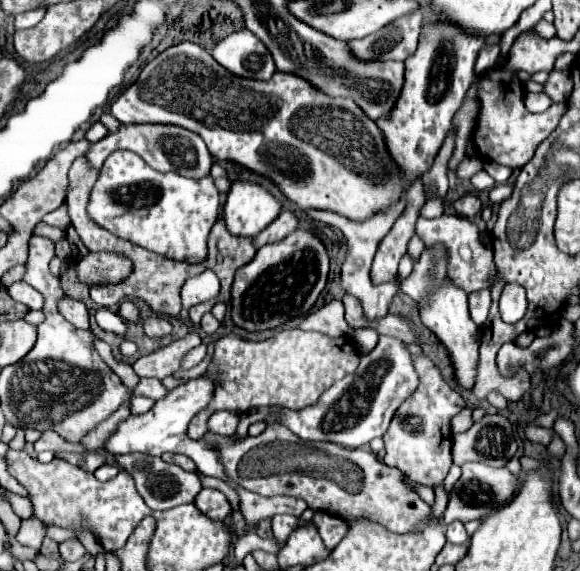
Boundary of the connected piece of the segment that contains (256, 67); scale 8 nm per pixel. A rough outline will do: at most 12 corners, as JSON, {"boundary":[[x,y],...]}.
{"boundary":[[246,28],[212,50],[228,72],[270,80],[276,72],[268,48]]}

